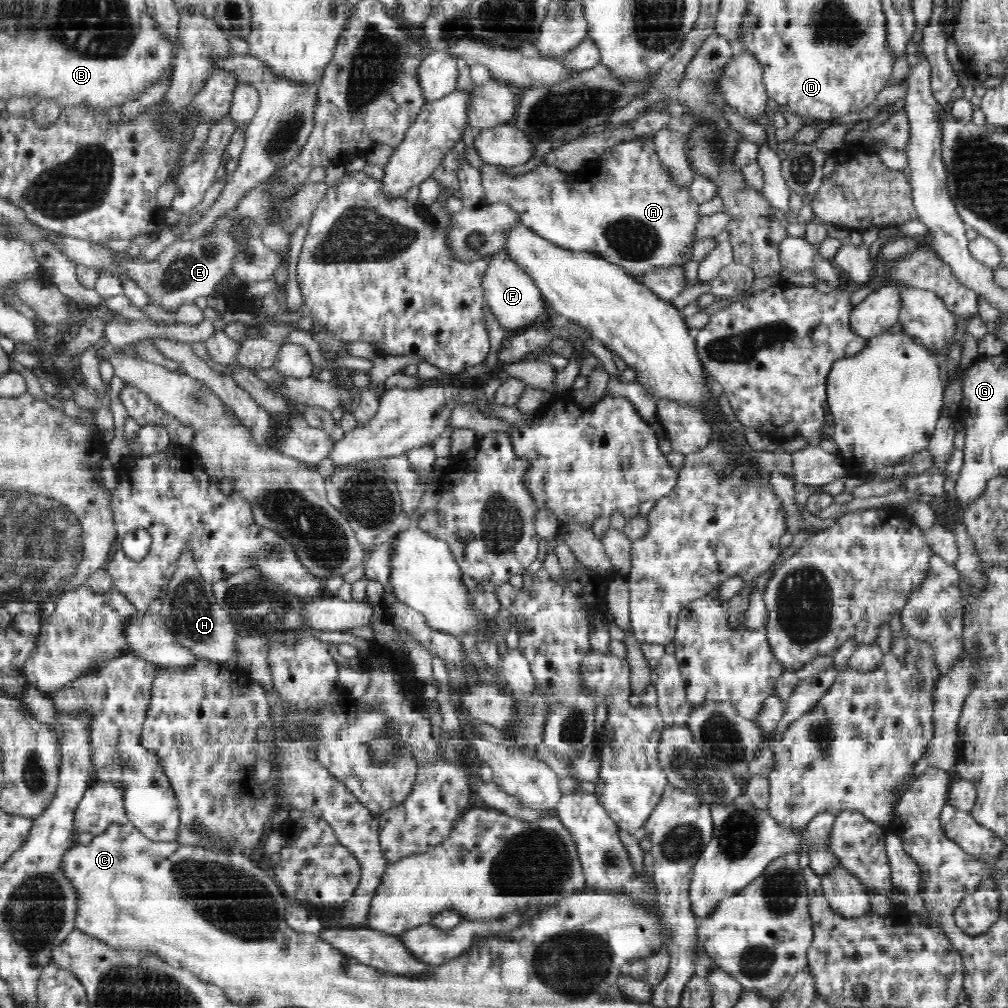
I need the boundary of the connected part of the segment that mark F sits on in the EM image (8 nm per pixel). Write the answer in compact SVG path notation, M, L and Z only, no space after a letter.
M502 249L492 256L481 282L485 304L498 319L505 331L529 328L540 322L548 313L547 301L536 283L520 265L510 259L508 251Z

